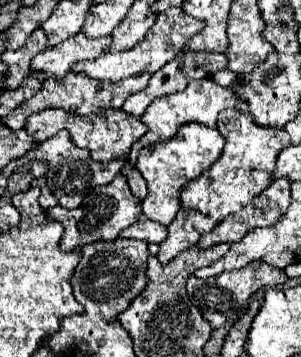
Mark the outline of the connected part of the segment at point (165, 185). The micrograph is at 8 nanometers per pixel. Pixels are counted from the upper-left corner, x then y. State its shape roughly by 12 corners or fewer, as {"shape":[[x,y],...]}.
{"shape":[[198,123],[142,149],[142,211],[170,225],[182,187],[222,153],[218,129]]}

